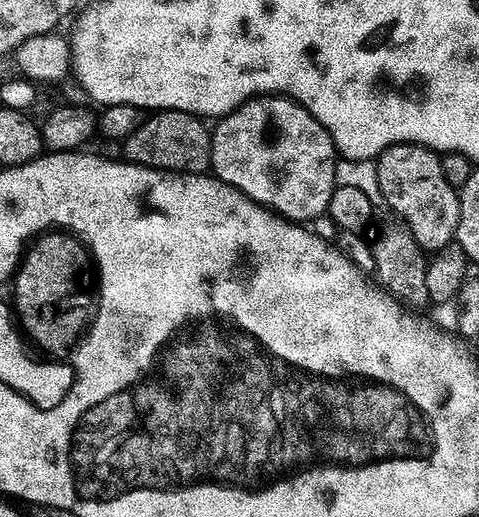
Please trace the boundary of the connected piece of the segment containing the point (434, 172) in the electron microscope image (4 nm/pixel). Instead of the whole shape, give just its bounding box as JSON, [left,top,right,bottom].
[374,144,459,250]

